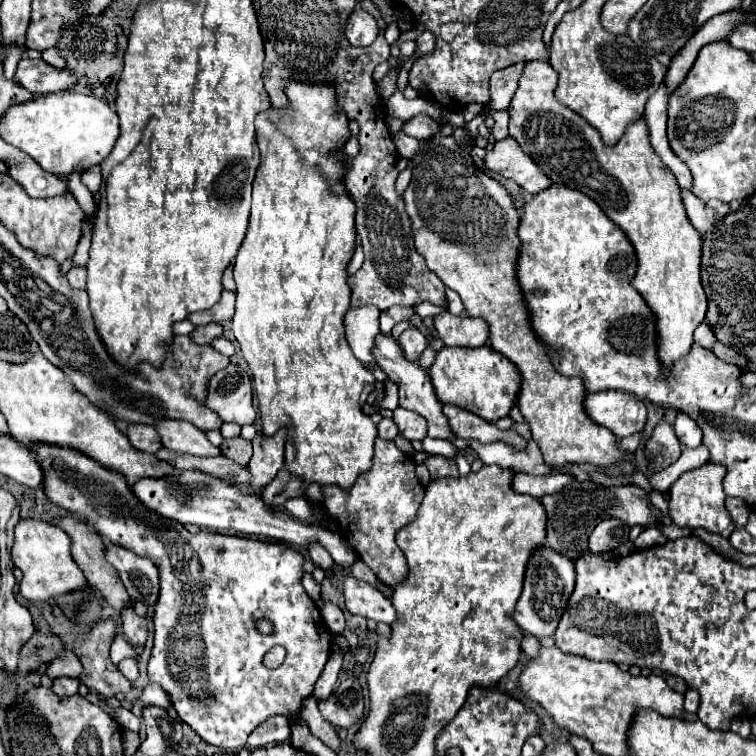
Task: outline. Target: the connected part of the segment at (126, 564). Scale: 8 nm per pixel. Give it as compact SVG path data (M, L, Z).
M108 545L106 559L120 573L122 583L130 593L130 599L140 601L148 607L156 605L160 595L160 577L156 565L150 559L140 557L120 545Z

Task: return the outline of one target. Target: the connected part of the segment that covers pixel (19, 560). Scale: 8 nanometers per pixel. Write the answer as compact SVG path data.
M20 519L14 529L14 565L22 571L20 595L28 601L46 601L50 597L86 587L86 577L70 555L70 537L52 523L38 519Z

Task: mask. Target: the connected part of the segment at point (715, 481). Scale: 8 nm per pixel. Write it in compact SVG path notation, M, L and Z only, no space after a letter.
M706 463L702 467L696 467L692 471L682 473L676 483L670 487L670 517L678 527L690 527L690 529L706 529L710 533L718 533L722 537L730 537L734 531L734 523L724 507L726 493L722 489L726 469L716 463Z

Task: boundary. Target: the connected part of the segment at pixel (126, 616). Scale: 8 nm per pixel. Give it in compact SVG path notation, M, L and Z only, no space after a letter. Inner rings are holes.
M134 601L126 603L126 607L120 613L122 623L122 635L132 647L144 647L146 643L146 619L138 617L134 611Z

